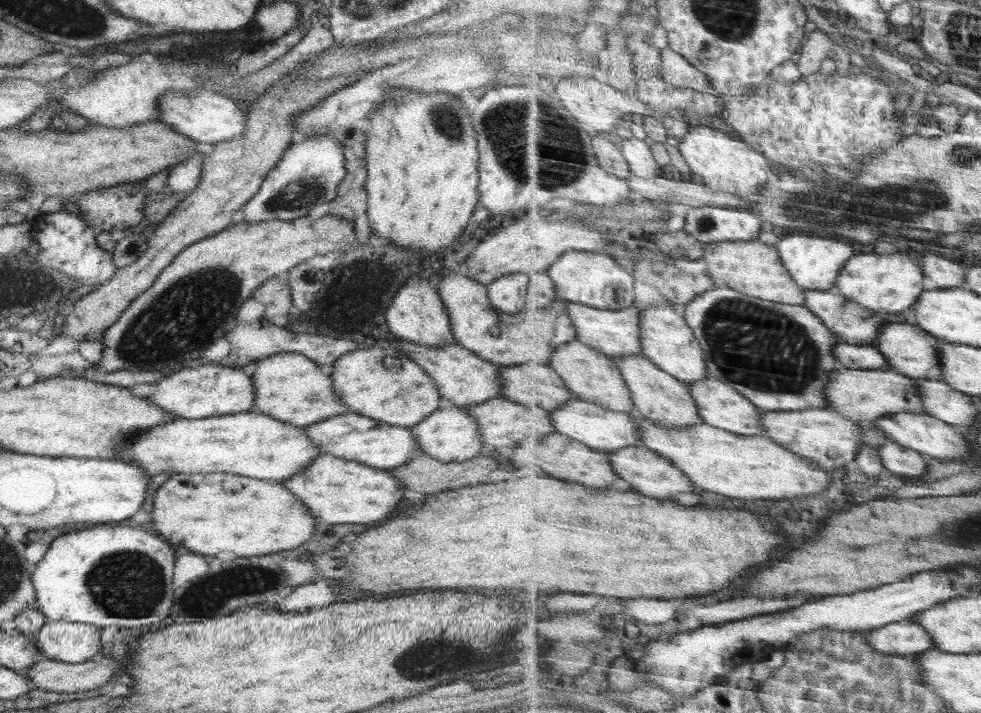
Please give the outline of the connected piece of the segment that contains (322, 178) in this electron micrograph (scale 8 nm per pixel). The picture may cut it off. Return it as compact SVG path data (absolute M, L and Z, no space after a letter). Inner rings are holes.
M332 133L295 139L277 165L266 175L258 192L245 204L243 221L291 221L308 217L316 204L330 202L336 196L338 185L347 175L344 148L346 146L343 145L342 137Z

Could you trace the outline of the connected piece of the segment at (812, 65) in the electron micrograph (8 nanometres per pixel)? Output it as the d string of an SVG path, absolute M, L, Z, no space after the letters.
M823 31L810 34L810 38L801 50L799 64L803 76L816 74L830 58L837 58L837 46Z

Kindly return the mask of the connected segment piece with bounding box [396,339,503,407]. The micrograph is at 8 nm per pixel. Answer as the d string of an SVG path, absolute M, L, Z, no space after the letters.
M398 339L396 344L404 355L424 369L424 372L437 384L440 396L448 399L452 405L467 407L501 396L503 383L499 376L501 365L480 358L458 343L427 347Z

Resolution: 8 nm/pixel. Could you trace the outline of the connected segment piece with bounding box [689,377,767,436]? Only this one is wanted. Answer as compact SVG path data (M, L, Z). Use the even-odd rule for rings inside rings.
M716 377L699 380L690 384L689 387L692 389L693 396L696 396L697 404L700 404L701 415L705 417L706 423L741 435L765 436L765 428L762 426L761 418L767 411L754 404L749 397L744 396L738 389L724 384Z

